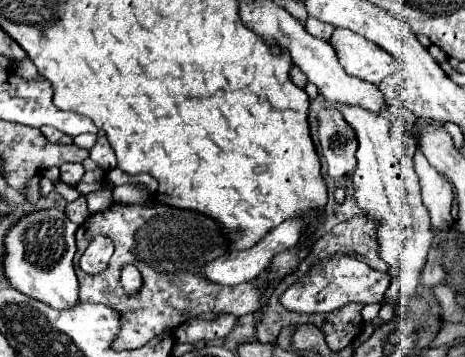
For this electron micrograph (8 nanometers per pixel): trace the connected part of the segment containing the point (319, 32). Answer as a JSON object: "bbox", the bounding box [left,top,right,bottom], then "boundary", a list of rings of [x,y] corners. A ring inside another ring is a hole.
{"bbox":[305,18,335,42],"boundary":[[[307,18],[307,22],[305,22],[305,30],[307,30],[311,36],[315,36],[315,38],[323,38],[325,42],[329,42],[329,40],[331,40],[331,34],[333,34],[333,30],[335,30],[335,26],[325,24],[325,22],[319,22],[317,18]]]}

